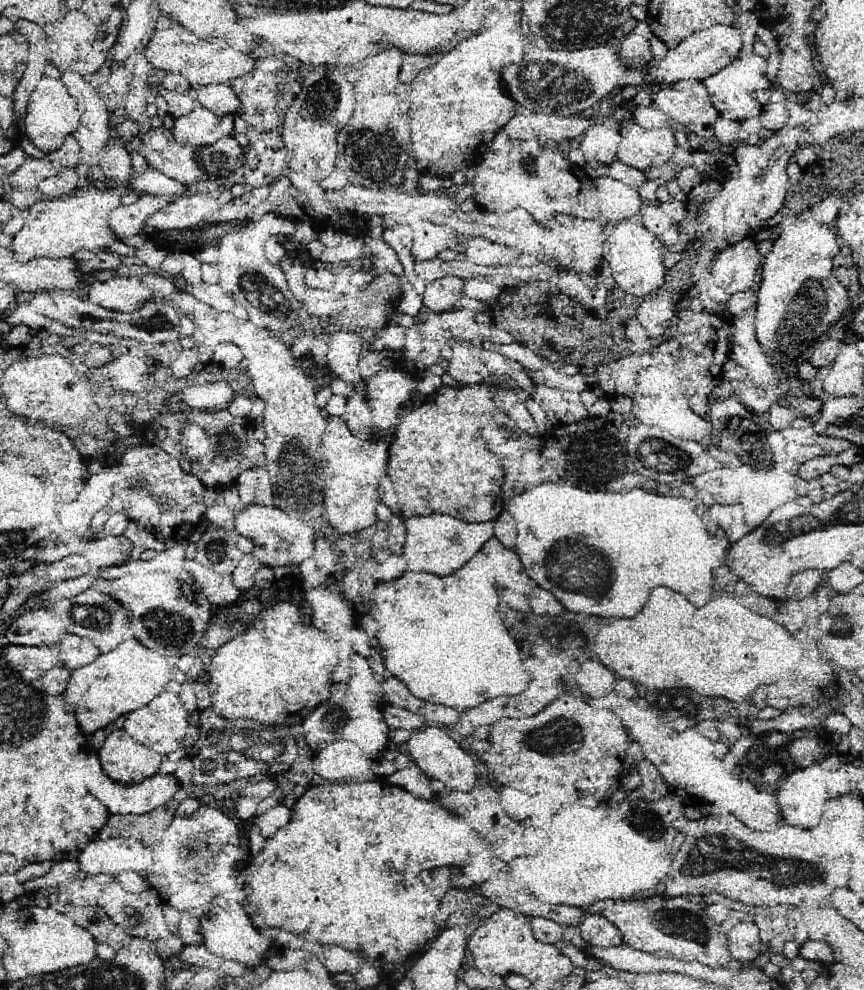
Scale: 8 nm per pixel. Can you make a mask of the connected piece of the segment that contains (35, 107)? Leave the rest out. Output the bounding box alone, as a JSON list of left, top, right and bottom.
[24,79,80,153]

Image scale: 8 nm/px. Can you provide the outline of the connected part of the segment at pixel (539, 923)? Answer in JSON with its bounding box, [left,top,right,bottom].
[530,917,562,945]

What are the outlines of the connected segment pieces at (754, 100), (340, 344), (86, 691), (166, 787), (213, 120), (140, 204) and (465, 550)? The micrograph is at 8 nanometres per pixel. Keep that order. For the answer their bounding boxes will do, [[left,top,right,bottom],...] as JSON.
[[702,53,768,121],[326,331,362,383],[64,639,174,733],[86,750,178,815],[172,105,234,147],[108,195,168,237],[402,515,492,577]]

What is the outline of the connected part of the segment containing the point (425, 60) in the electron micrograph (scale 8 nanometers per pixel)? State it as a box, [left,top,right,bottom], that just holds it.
[400,53,440,81]

